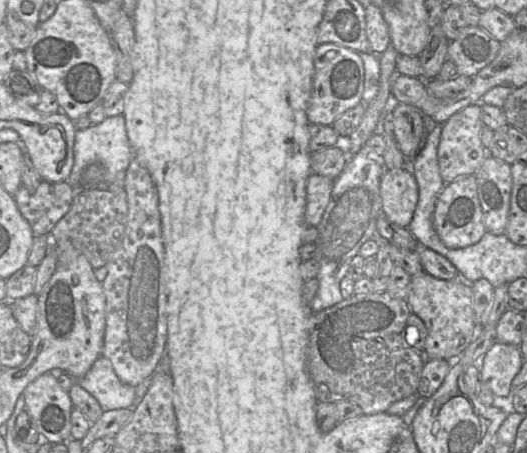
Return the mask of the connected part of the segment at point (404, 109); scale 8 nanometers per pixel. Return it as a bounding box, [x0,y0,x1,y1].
[391,102,425,158]

